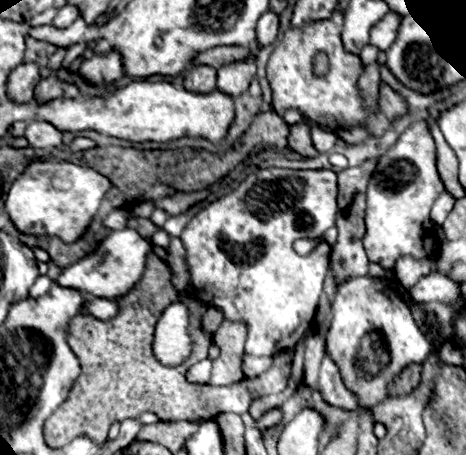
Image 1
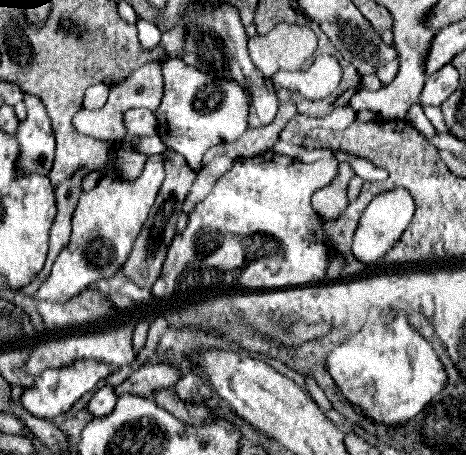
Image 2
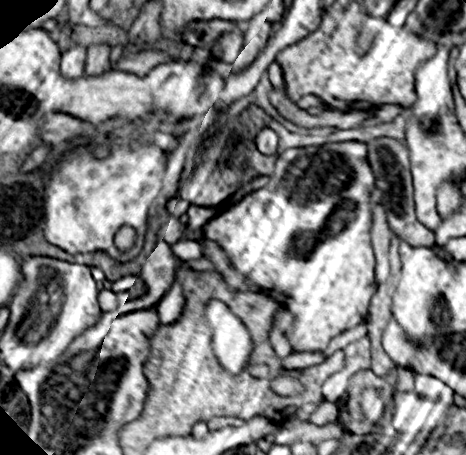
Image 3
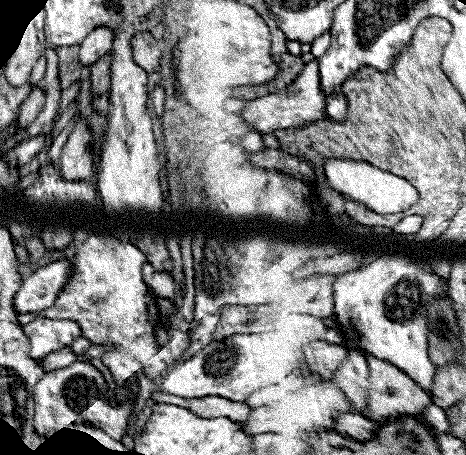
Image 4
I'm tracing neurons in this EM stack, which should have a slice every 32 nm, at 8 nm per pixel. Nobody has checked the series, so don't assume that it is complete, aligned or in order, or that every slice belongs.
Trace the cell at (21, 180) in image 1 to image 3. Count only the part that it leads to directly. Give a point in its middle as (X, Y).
(88, 202)

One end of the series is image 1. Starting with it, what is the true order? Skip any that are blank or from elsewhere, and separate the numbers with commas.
1, 4, 2, 3

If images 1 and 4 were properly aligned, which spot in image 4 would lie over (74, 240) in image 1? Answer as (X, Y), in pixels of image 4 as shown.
(270, 74)

